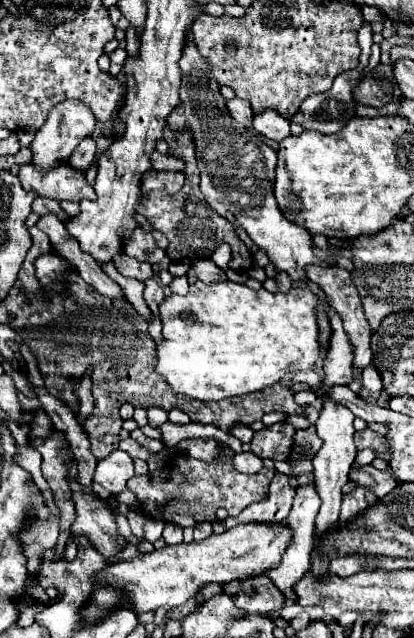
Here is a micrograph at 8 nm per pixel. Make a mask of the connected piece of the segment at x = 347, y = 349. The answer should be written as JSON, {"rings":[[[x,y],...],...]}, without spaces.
{"rings":[[[333,307],[325,309],[331,325],[331,339],[329,339],[329,351],[323,361],[325,379],[323,385],[327,389],[335,385],[351,385],[353,381],[353,345],[343,329],[341,317]]]}

